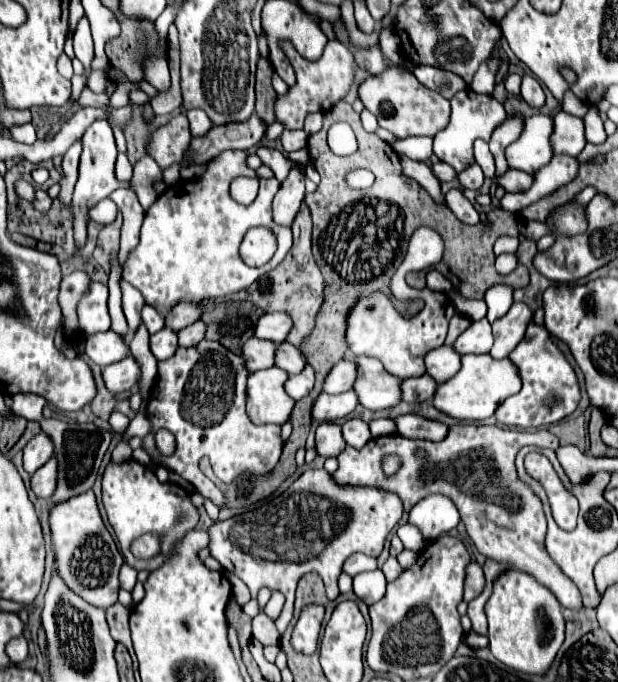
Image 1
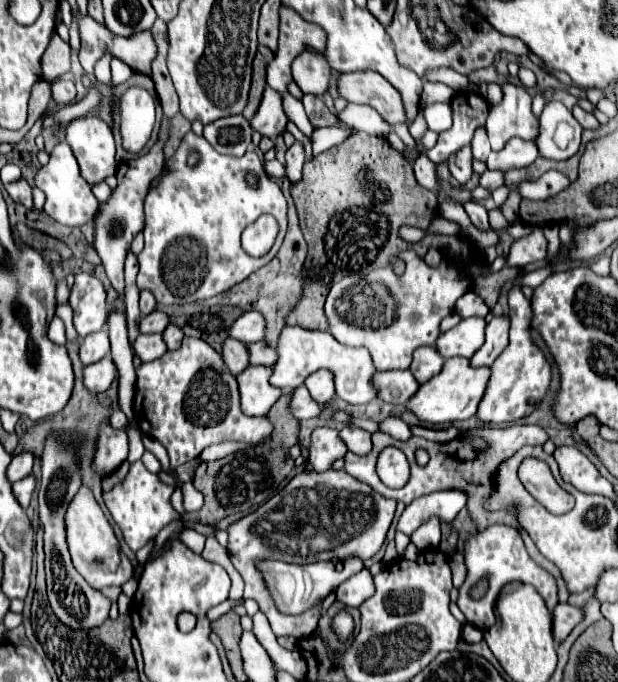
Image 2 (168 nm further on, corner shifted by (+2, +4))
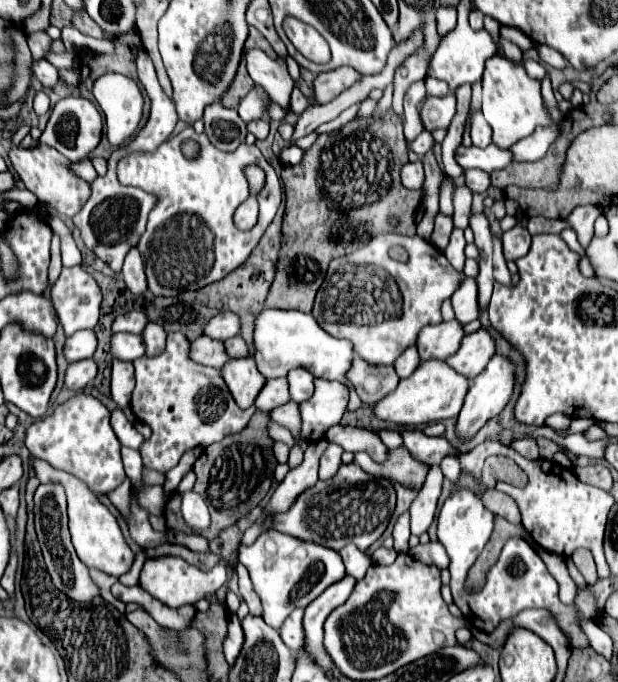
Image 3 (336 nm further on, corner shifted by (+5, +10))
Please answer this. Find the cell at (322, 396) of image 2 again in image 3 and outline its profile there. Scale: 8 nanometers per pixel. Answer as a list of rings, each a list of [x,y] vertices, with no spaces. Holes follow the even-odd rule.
[[[293,369],[289,371],[287,379],[289,379],[289,391],[293,401],[301,403],[301,401],[307,401],[309,395],[313,395],[315,377],[307,369]]]

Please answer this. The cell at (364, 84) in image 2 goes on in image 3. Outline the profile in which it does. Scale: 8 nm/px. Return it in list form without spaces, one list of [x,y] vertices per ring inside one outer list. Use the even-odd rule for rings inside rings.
[[[339,67],[327,73],[319,73],[313,89],[315,89],[315,99],[325,105],[329,101],[333,101],[337,95],[341,95],[349,85],[353,85],[353,81],[359,81],[363,75],[357,73],[353,67]]]

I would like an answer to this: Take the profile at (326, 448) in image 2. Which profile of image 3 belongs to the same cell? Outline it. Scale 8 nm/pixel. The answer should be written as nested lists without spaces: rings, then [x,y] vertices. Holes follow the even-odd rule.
[[[333,443],[327,445],[325,453],[321,455],[319,479],[331,479],[337,473],[337,469],[341,465],[341,453],[343,453],[343,449],[339,445],[333,445]]]

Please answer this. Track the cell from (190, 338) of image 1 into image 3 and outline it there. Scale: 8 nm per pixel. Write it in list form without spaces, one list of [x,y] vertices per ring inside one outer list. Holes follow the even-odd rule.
[[[147,323],[145,331],[143,331],[143,339],[147,345],[147,355],[157,355],[165,349],[165,329],[161,329],[161,325],[157,323]]]

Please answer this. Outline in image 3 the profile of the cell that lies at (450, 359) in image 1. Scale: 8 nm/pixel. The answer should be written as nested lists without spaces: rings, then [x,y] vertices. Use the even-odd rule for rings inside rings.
[[[411,345],[411,347],[405,349],[403,355],[395,361],[395,371],[397,371],[397,375],[399,375],[401,379],[405,379],[405,377],[409,377],[409,375],[419,367],[419,363],[421,363],[421,357],[419,357],[419,353],[417,353],[417,347]]]

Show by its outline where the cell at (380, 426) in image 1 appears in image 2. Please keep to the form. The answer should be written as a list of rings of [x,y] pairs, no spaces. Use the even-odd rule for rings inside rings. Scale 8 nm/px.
[[[388,417],[386,421],[382,421],[380,423],[380,431],[382,433],[388,433],[394,439],[400,439],[400,441],[408,441],[412,437],[410,427],[402,419],[396,419],[396,417]]]

